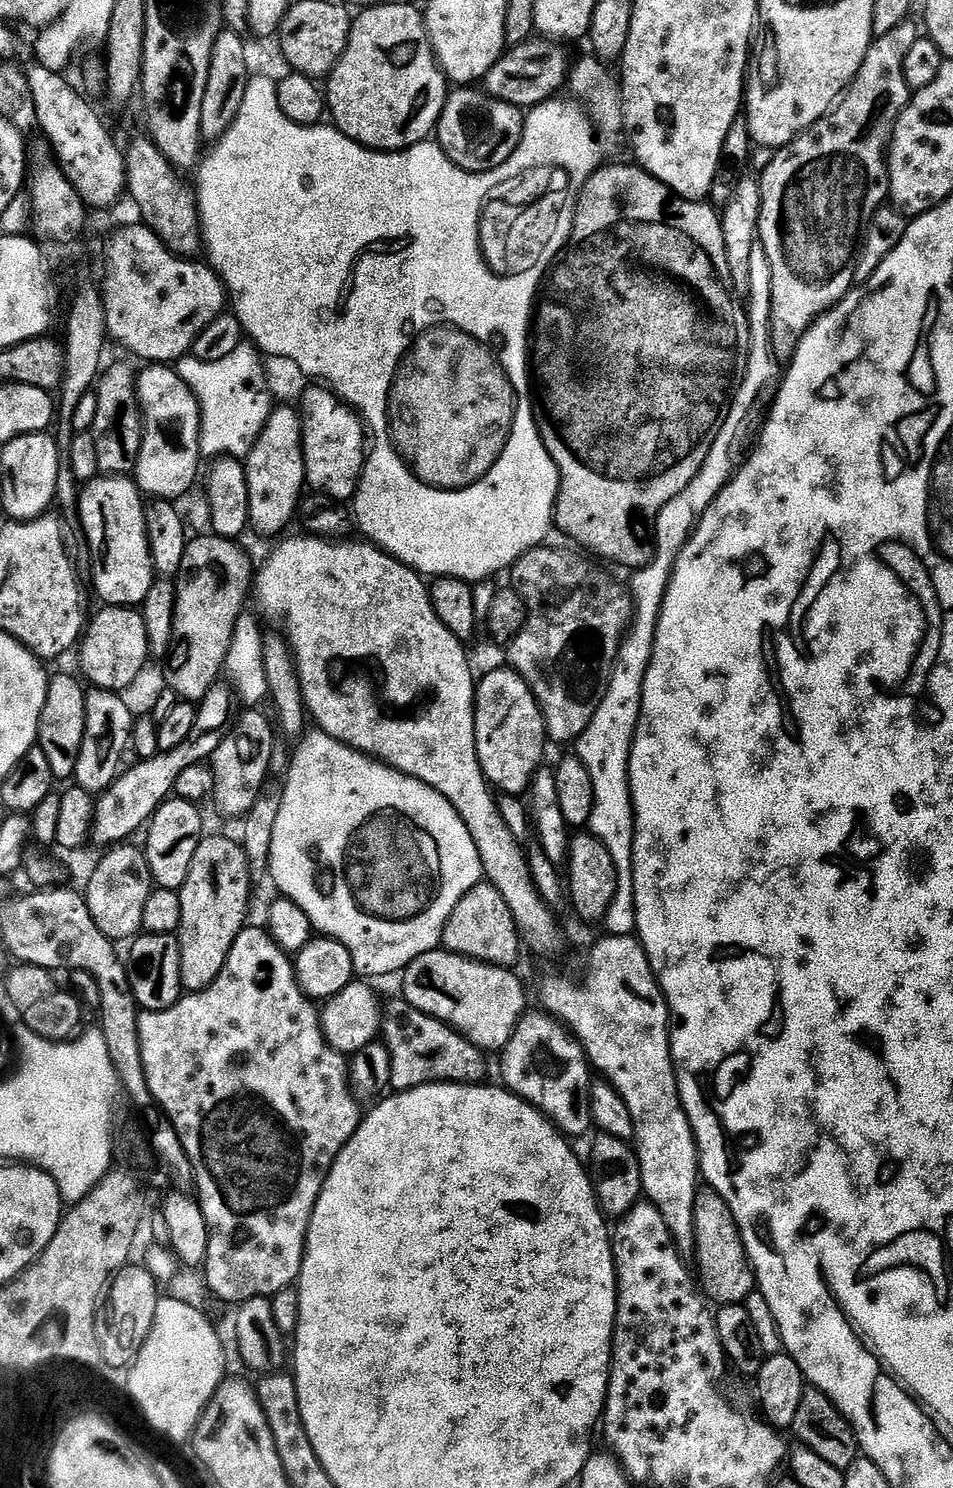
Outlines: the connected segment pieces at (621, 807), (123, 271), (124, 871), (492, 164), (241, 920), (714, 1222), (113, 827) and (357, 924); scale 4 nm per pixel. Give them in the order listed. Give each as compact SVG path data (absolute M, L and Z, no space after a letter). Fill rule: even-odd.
M613 668L613 674L611 675L611 678L609 680L609 684L606 687L606 692L599 702L599 705L597 706L596 712L594 712L594 716L592 716L588 726L586 726L585 730L579 735L579 737L576 739L574 744L574 752L575 755L577 755L582 761L583 765L586 766L586 770L590 771L591 781L594 785L594 798L595 798L595 804L594 804L594 810L591 811L591 818L588 823L588 830L591 830L591 832L594 834L594 838L597 839L597 841L601 842L610 852L610 856L612 856L612 860L614 860L614 866L616 868L617 872L617 890L620 894L630 894L633 890L633 838L635 836L635 812L633 810L633 804L632 804L632 797L631 797L631 788L629 786L628 782L628 760L629 760L629 754L632 750L632 740L635 736L636 732L636 726L637 722L640 720L640 712L641 712L641 698L643 696L643 692L634 692L634 704L636 704L636 711L634 714L630 712L626 712L626 710L630 710L630 708L626 708L624 706L624 702L626 700L622 700L622 698L618 698L616 700L616 696L622 696L622 694L616 694L616 692L620 692L620 690L614 690L614 684L616 684L616 680L618 680L618 676L620 676L620 672L622 672L622 678L638 678L638 680L645 680L645 672L648 668Z
M137 222L137 224L124 224L117 232L112 232L108 236L108 241L105 242L104 248L100 248L96 252L96 256L100 260L112 260L104 268L103 274L99 277L100 292L103 296L104 308L105 308L105 326L107 328L107 335L113 340L116 339L118 343L124 348L129 348L136 356L141 356L144 362L159 362L161 365L171 365L173 362L184 359L189 355L189 352L193 349L195 343L195 336L201 335L198 328L198 322L202 322L202 318L206 313L223 313L223 308L226 308L226 292L222 287L222 281L215 271L207 263L204 264L192 264L191 259L183 256L178 256L174 252L169 252L165 248L164 243L160 241L159 236L143 222Z
M121 847L120 853L108 850L104 857L99 857L86 889L88 908L98 930L113 942L128 942L141 935L146 904L150 902L154 891L154 873L148 865L147 855L141 849L139 852L136 848L126 847Z
M460 86L449 91L440 118L436 122L435 139L440 149L464 172L493 172L518 146L524 133L525 113L510 102L502 102L476 86Z
M208 834L196 845L196 853L188 867L188 877L185 878L184 884L178 889L180 894L180 905L182 906L182 918L180 919L180 931L178 933L180 953L182 954L182 980L185 989L187 989L189 993L201 992L209 988L218 978L218 974L222 974L222 970L230 962L228 958L230 950L234 946L234 942L238 938L240 931L249 923L248 907L252 904L252 866L254 866L253 861L249 859L247 850L239 839L231 840L228 836L211 836L211 834Z
M710 1186L697 1187L694 1198L694 1234L696 1235L696 1254L694 1263L700 1271L698 1284L703 1295L713 1305L744 1304L747 1296L757 1291L756 1276L752 1272L752 1263L742 1242L742 1234L726 1198Z
M217 684L204 697L199 705L196 713L195 723L192 726L190 735L178 747L157 753L152 759L139 761L137 765L128 772L123 771L116 780L113 781L111 787L105 789L103 794L97 799L96 803L96 821L93 824L93 839L100 844L108 844L104 846L114 846L120 843L124 838L133 834L140 826L141 828L155 815L157 809L163 804L172 793L174 786L178 780L178 776L188 767L199 765L207 761L223 739L223 731L219 728L225 726L230 714L228 712L230 706L228 704L228 690L223 684Z
M314 730L303 737L300 741L300 749L296 752L296 757L290 760L288 779L284 781L281 810L278 812L277 821L274 823L273 840L270 842L269 856L266 865L272 871L272 880L276 883L276 888L281 897L285 900L293 900L296 905L304 911L306 918L310 918L313 929L321 937L342 942L350 950L350 958L356 967L356 976L360 978L372 978L368 976L388 976L391 972L403 973L408 967L408 963L414 958L430 951L430 931L426 924L427 920L440 920L440 916L428 916L428 912L440 912L440 904L444 904L444 896L458 896L463 898L475 884L481 883L485 879L484 867L480 861L478 850L474 846L474 838L470 838L470 830L466 830L466 822L454 810L454 806L445 796L438 794L429 784L423 784L421 780L416 780L408 776L405 772L398 772L394 768L389 768L387 764L352 748L349 744L344 744L341 740L336 740L333 736L321 730ZM360 824L360 912L350 912L348 896L340 896L340 904L334 908L334 892L330 892L338 882L342 882L338 876L338 862L336 866L332 864L332 854L334 848L340 848L338 858L342 856L342 848L350 836L350 832Z

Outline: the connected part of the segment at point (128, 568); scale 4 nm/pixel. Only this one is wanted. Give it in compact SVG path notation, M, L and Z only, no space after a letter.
M104 474L101 480L92 480L80 496L80 524L84 527L84 536L88 539L88 548L92 551L92 584L103 603L117 608L143 605L150 586L158 578L158 572L152 565L150 537L146 534L144 517L145 497L137 487L135 479L124 474Z

